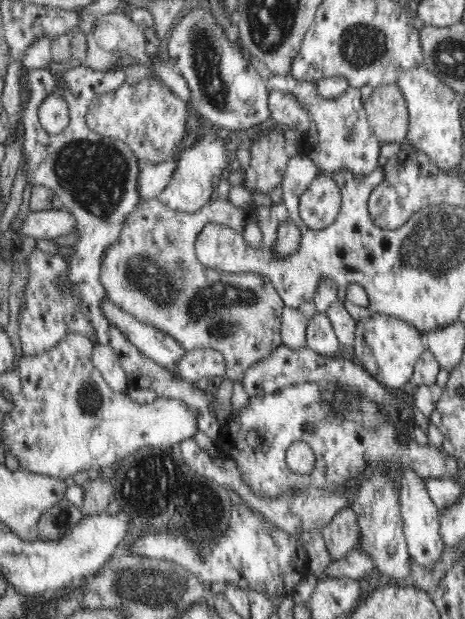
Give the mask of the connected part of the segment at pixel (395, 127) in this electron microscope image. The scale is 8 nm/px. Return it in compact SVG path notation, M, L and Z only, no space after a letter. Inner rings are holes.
M396 83L373 88L363 106L378 142L382 145L404 143L408 134L409 113Z

